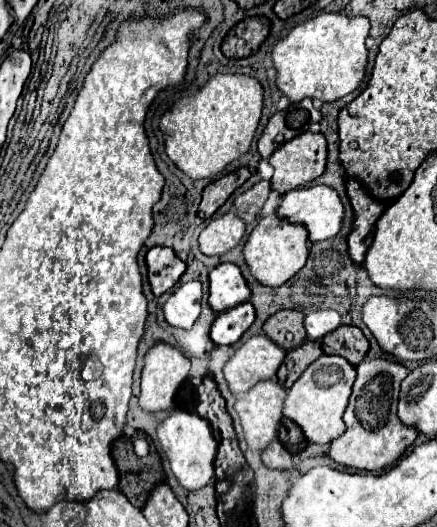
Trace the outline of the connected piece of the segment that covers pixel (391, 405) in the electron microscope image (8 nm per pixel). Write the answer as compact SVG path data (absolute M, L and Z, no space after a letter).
M387 358L363 360L357 366L357 380L353 384L353 394L343 414L347 430L343 436L335 438L329 448L329 456L335 462L359 470L383 470L393 462L397 462L397 458L405 452L405 448L413 444L419 432L415 432L415 428L407 428L397 418L399 384L403 382L405 376L407 376L405 366L399 362L391 362Z

